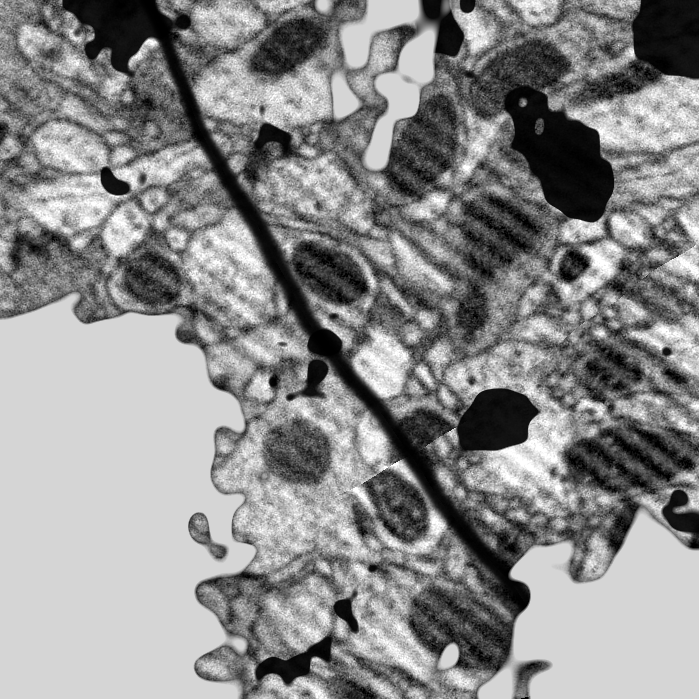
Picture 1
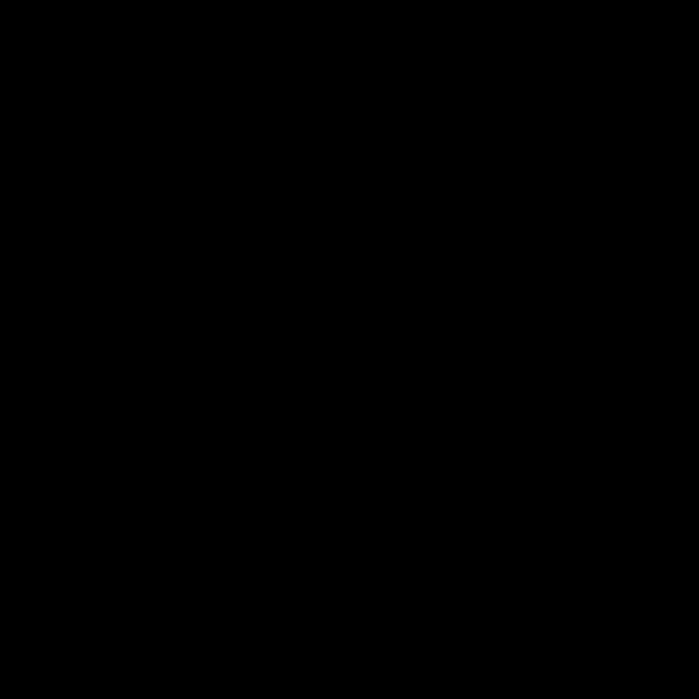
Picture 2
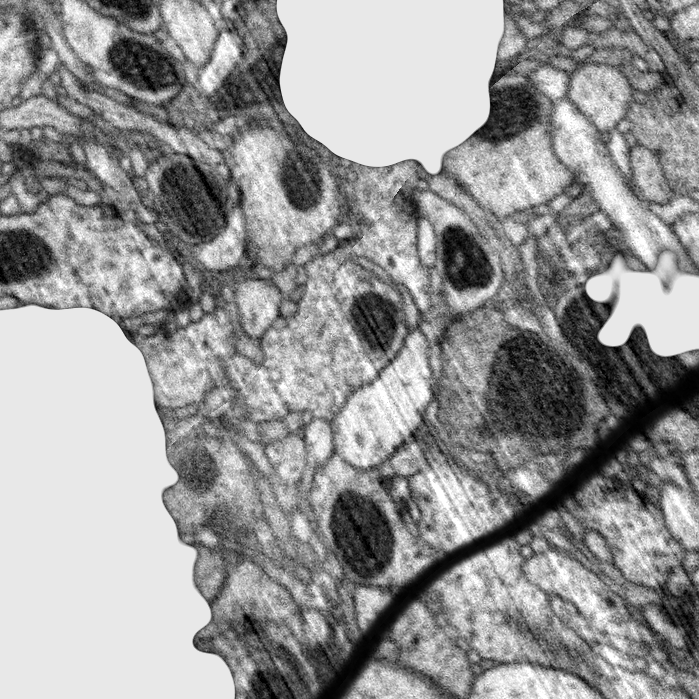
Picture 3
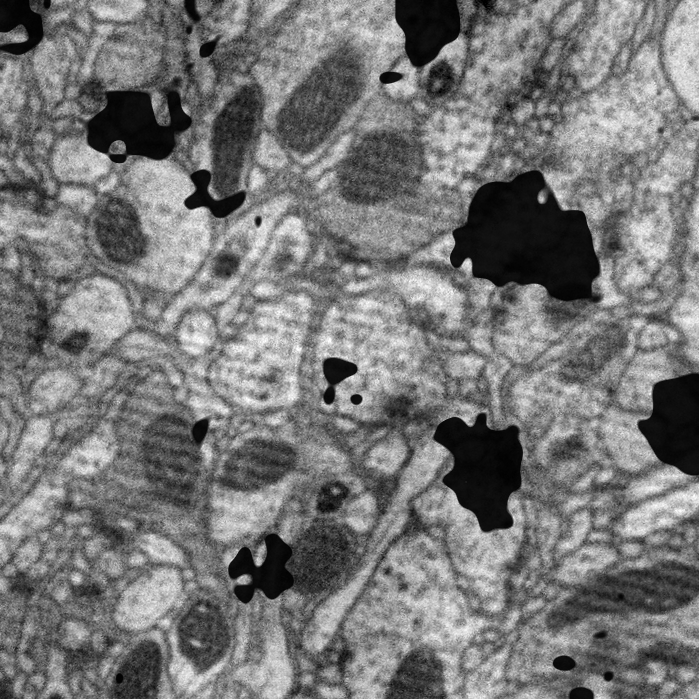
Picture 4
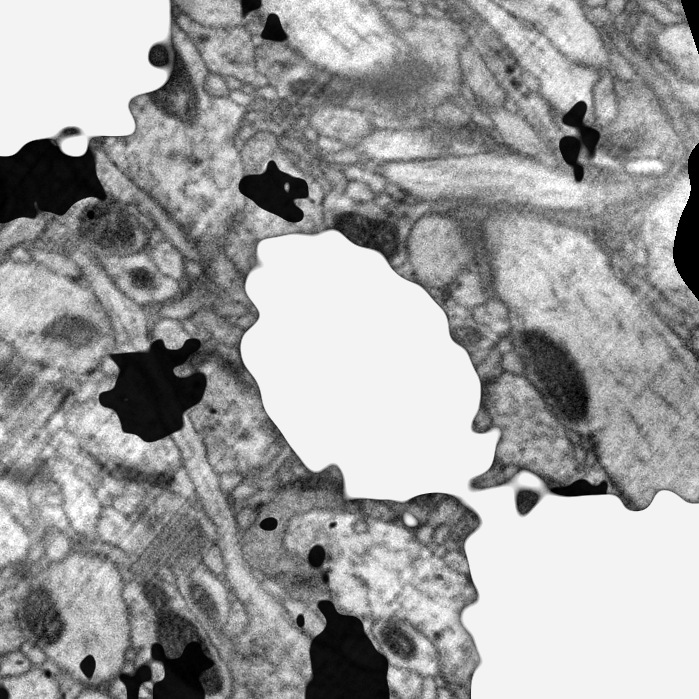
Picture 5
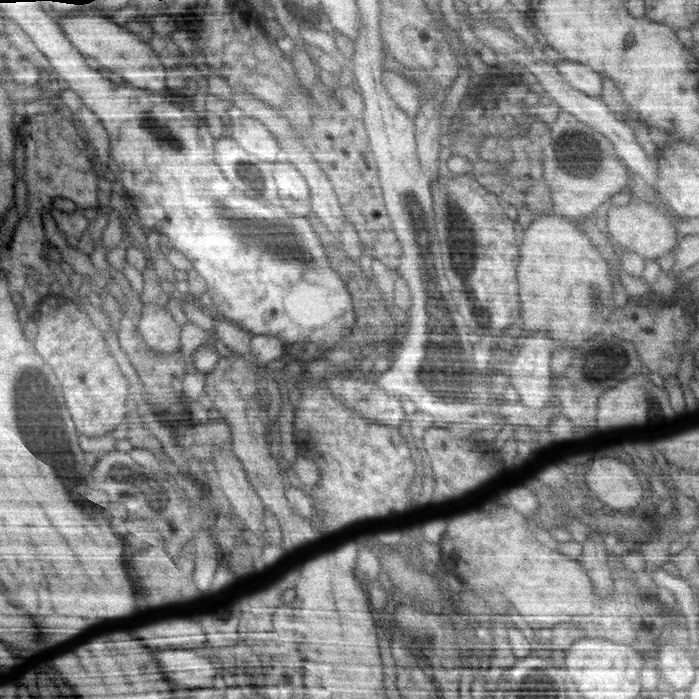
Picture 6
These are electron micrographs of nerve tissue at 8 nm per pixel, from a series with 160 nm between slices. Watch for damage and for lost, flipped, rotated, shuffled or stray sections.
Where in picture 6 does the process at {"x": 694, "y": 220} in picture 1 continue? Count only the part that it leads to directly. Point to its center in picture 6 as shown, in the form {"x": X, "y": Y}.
{"x": 95, "y": 36}

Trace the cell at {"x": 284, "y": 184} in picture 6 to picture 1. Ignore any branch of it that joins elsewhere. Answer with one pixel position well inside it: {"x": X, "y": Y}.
{"x": 585, "y": 227}

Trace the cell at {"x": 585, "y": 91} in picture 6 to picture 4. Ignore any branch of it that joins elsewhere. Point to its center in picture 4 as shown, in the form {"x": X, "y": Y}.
{"x": 122, "y": 0}

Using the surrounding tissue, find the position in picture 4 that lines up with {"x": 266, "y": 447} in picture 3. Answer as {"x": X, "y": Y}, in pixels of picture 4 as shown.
{"x": 507, "y": 409}

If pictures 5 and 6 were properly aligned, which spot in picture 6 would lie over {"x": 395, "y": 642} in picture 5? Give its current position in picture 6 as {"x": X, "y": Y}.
{"x": 254, "y": 187}

